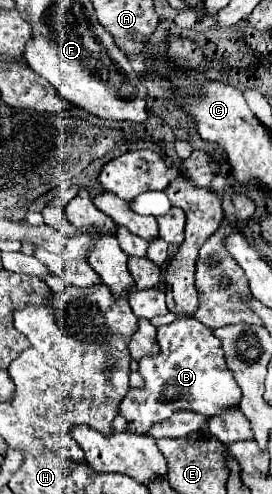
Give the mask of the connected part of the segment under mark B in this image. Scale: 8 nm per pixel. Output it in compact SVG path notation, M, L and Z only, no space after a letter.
M178 318L170 326L160 326L158 328L158 344L162 352L158 356L144 356L140 360L140 374L146 380L146 386L142 390L130 390L128 396L120 404L120 416L128 420L128 430L134 434L146 434L154 424L166 420L172 412L178 410L190 410L196 414L202 414L206 418L218 416L230 408L238 408L238 402L242 398L238 384L234 382L234 376L230 374L226 360L224 360L224 350L222 342L214 336L214 332L202 322L194 318Z

